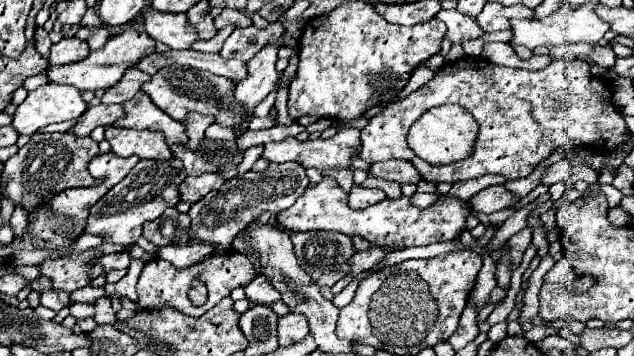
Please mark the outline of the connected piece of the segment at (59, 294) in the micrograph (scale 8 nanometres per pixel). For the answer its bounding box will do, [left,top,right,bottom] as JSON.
[41,291,71,311]

